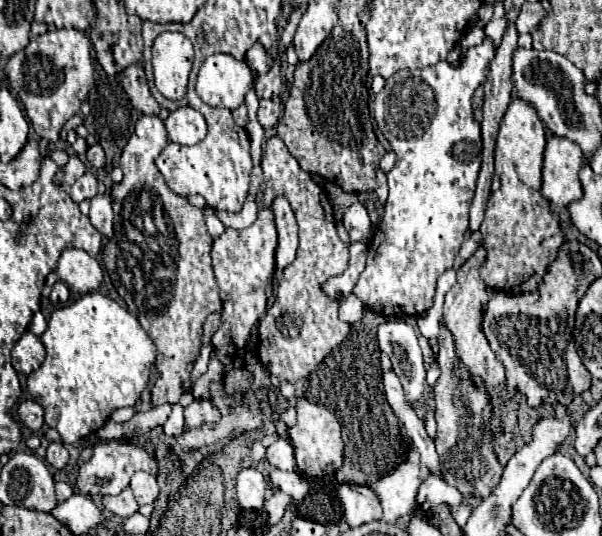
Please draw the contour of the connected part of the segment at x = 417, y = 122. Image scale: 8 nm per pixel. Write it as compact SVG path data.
M485 37L485 41L477 47L471 47L465 55L463 55L463 61L459 65L449 65L447 61L443 63L437 63L433 67L425 67L425 69L405 69L405 71L397 71L395 75L391 75L383 87L383 91L375 97L375 121L381 129L381 133L385 135L385 139L391 143L391 149L395 151L397 155L397 161L395 161L395 167L387 173L387 181L389 181L389 197L387 197L387 203L385 203L385 213L383 213L383 219L375 231L375 235L371 237L369 241L369 251L367 251L367 267L365 271L361 273L353 293L373 311L373 313L379 313L383 317L403 317L403 315L421 315L425 313L431 305L433 305L433 295L435 295L435 283L437 283L437 277L449 269L453 265L453 259L463 243L463 231L467 229L469 225L469 203L473 199L473 193L475 193L475 183L477 183L477 175L479 175L479 167L481 167L481 127L479 123L473 119L473 109L471 109L471 97L473 97L473 91L483 85L485 81L485 75L487 75L487 69L489 69L489 61L493 59L495 55L495 47L493 43Z

